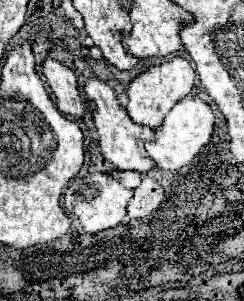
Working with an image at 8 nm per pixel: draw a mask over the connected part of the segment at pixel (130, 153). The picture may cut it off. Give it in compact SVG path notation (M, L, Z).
M92 76L84 82L84 96L94 106L92 116L94 116L94 124L98 130L98 144L100 144L102 156L106 160L110 160L118 170L138 170L138 172L150 170L154 166L154 162L146 154L144 142L154 140L154 132L150 128L142 128L142 124L134 124L134 120L130 120L126 108L122 108L122 104L118 102L116 92L100 78Z

